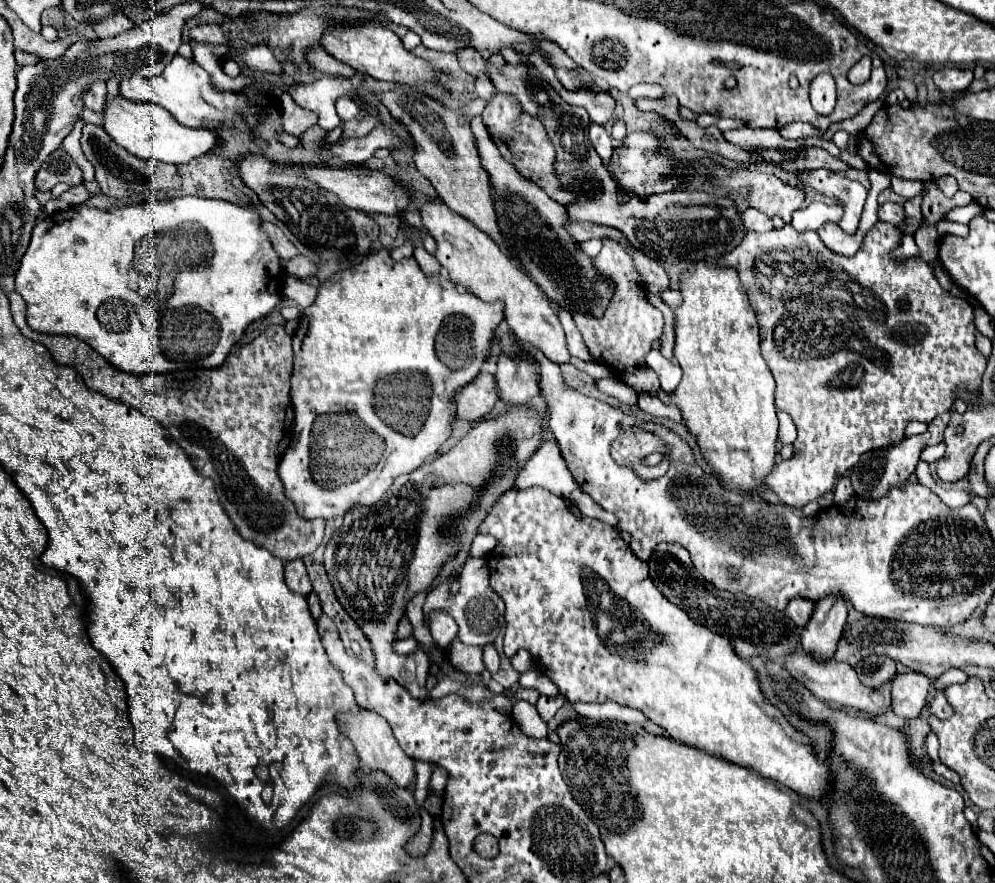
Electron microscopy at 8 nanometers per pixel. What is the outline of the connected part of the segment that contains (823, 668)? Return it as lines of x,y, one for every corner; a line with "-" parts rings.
794,651
792,655
786,657
784,667
800,683
804,683
820,701
828,701
828,703
834,703
838,707
852,707
856,711
864,711
870,715
882,715
890,709
890,683
884,683
880,689
872,691
860,683
860,679
856,677
856,671
846,663
838,663
838,661
818,663
810,655
806,655
804,651

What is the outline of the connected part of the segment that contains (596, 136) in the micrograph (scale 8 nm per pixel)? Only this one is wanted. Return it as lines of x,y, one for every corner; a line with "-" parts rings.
592,123
592,127
590,127
590,139
592,139
592,145
594,145
596,153
602,157
604,163
608,163
608,159
611,159
614,150
611,136
602,125

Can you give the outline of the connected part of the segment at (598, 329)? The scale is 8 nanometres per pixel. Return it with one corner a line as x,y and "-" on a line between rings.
604,237
602,251
592,259
592,265
602,277
612,283
612,299
602,319
594,317
592,313
582,313
578,309
572,311
572,319
582,333
588,351
598,363
606,365
610,371
616,369
618,379
622,379
626,373
648,369
644,357
648,355
652,341
662,337
664,317
650,301
646,301
646,281
636,269
630,249
620,241

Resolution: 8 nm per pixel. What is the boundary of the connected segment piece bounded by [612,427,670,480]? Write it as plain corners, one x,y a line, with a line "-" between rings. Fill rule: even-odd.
632,427
616,439
616,443
612,445
612,457
616,459
616,463
634,469
644,480
662,477
670,466
662,441
640,427
-
652,451
660,451
664,455
664,461
655,466
646,466
644,457

